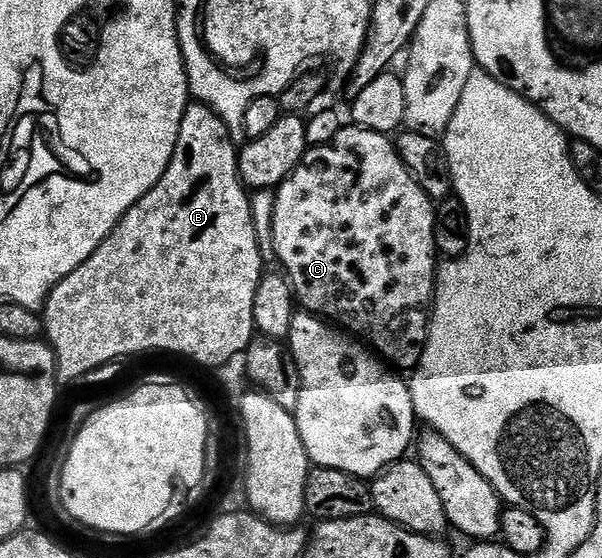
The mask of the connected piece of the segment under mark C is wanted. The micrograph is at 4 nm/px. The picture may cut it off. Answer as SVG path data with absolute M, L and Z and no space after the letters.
M343 126L332 141L322 147L310 147L305 157L296 165L294 172L274 191L276 209L272 213L272 241L277 262L282 262L281 270L294 289L297 306L318 318L337 325L343 332L357 337L367 348L373 349L391 368L402 373L413 372L426 348L426 336L430 330L431 303L434 297L434 280L440 266L439 256L434 246L435 200L424 193L414 174L406 168L398 157L396 143L390 135L381 135L363 127Z

